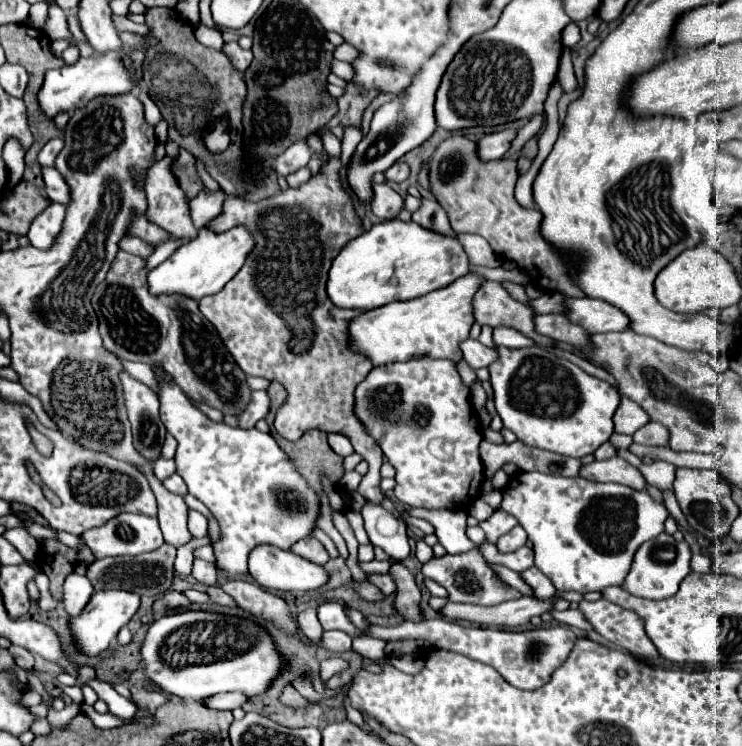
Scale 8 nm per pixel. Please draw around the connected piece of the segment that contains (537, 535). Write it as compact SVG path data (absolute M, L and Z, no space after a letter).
M517 472L503 490L499 510L511 512L529 534L535 550L535 566L553 582L557 590L577 590L581 594L621 586L631 570L637 548L663 532L663 522L669 512L663 502L649 496L647 490L633 490L623 484L599 484L577 478L551 476L541 472Z

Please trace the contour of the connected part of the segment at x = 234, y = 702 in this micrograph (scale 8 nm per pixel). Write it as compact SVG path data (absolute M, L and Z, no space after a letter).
M227 692L227 694L215 694L207 700L207 706L209 708L215 708L215 710L233 710L233 708L239 708L243 706L251 696L243 694L243 692Z

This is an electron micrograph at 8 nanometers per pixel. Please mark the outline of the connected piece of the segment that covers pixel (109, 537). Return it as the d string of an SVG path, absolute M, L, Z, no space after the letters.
M119 514L113 520L109 520L107 524L87 530L81 538L93 550L95 558L123 556L123 554L137 556L137 554L143 554L143 552L153 552L163 544L163 534L159 530L157 518L143 516L143 514Z

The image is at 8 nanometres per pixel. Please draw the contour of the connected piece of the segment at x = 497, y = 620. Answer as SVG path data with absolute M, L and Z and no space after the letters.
M519 598L507 600L495 606L475 606L475 604L453 604L447 602L439 612L451 620L467 620L481 626L521 626L527 624L531 616L541 616L551 610L551 600L539 598Z

